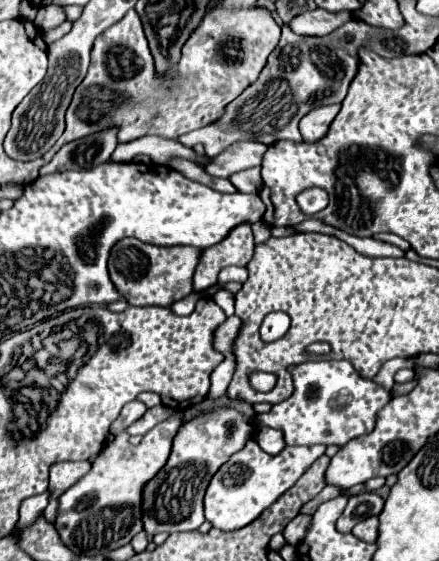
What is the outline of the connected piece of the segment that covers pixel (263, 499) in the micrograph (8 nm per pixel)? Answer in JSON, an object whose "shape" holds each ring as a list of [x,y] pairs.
{"shape":[[[256,440],[236,452],[210,480],[210,486],[204,496],[204,516],[218,530],[240,530],[252,520],[256,520],[278,496],[296,484],[304,470],[324,454],[324,446],[286,446],[276,456],[266,456]]]}

